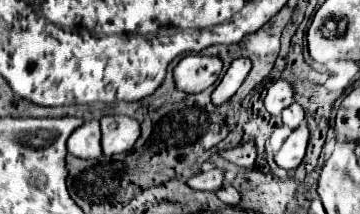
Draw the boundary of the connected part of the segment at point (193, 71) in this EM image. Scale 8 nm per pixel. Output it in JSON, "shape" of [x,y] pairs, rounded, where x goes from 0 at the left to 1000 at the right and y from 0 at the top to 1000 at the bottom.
{"shape":[[[519,257],[486,313],[481,360],[492,416],[514,435],[558,435],[586,407],[619,322],[619,285],[608,266],[564,266],[564,257]]]}

